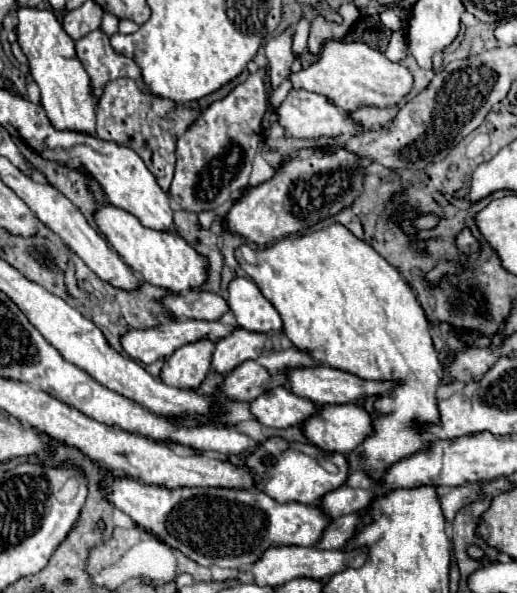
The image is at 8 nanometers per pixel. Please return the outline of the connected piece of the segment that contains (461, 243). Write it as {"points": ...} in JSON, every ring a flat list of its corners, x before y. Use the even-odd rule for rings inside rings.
{"points":[[463,230,459,236,457,236,457,246,467,254,467,250,475,250,477,248,477,240,471,236,469,230]]}

